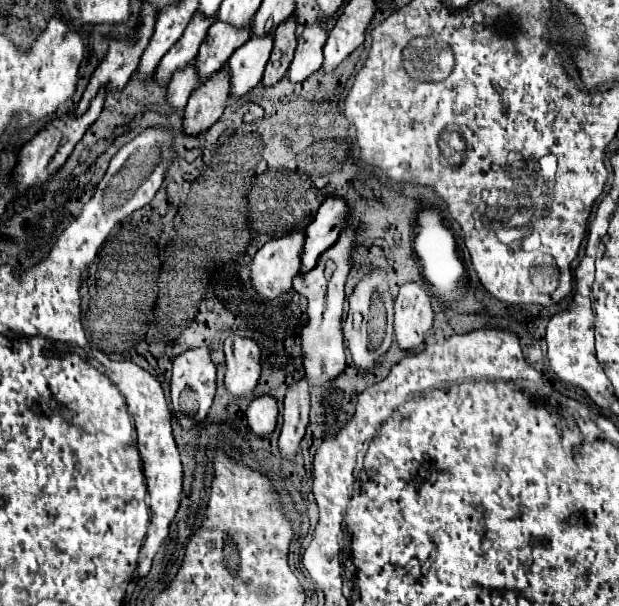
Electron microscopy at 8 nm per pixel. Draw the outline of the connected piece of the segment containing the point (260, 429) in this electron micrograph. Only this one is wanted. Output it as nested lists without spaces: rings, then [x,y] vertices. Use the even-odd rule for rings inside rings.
[[[260,395],[252,399],[248,411],[248,425],[256,437],[266,437],[276,429],[276,417],[278,417],[278,405],[276,399],[270,395]]]

